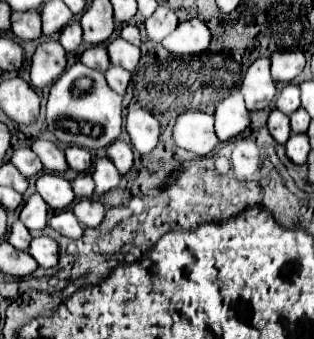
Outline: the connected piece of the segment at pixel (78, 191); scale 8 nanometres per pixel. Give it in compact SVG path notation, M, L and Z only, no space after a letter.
M89 173L75 177L71 181L71 187L73 187L75 197L91 197L93 195L93 179Z

